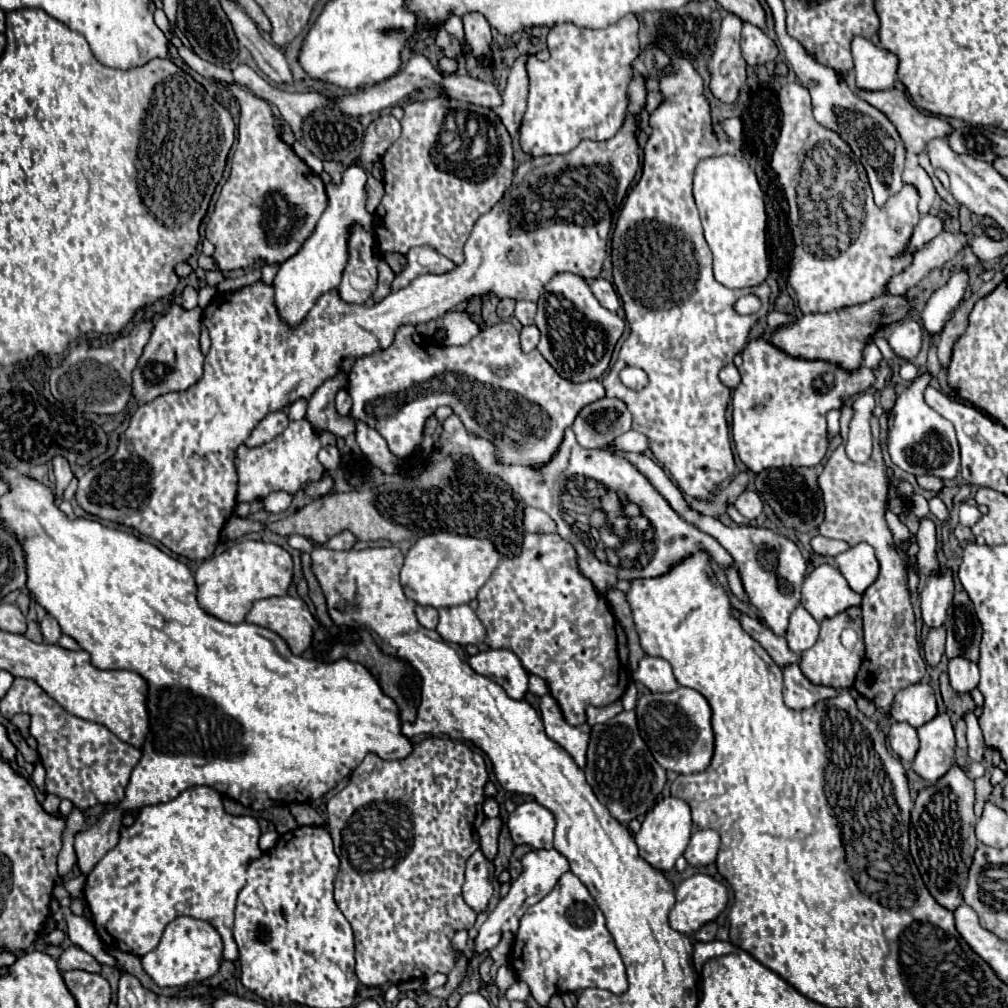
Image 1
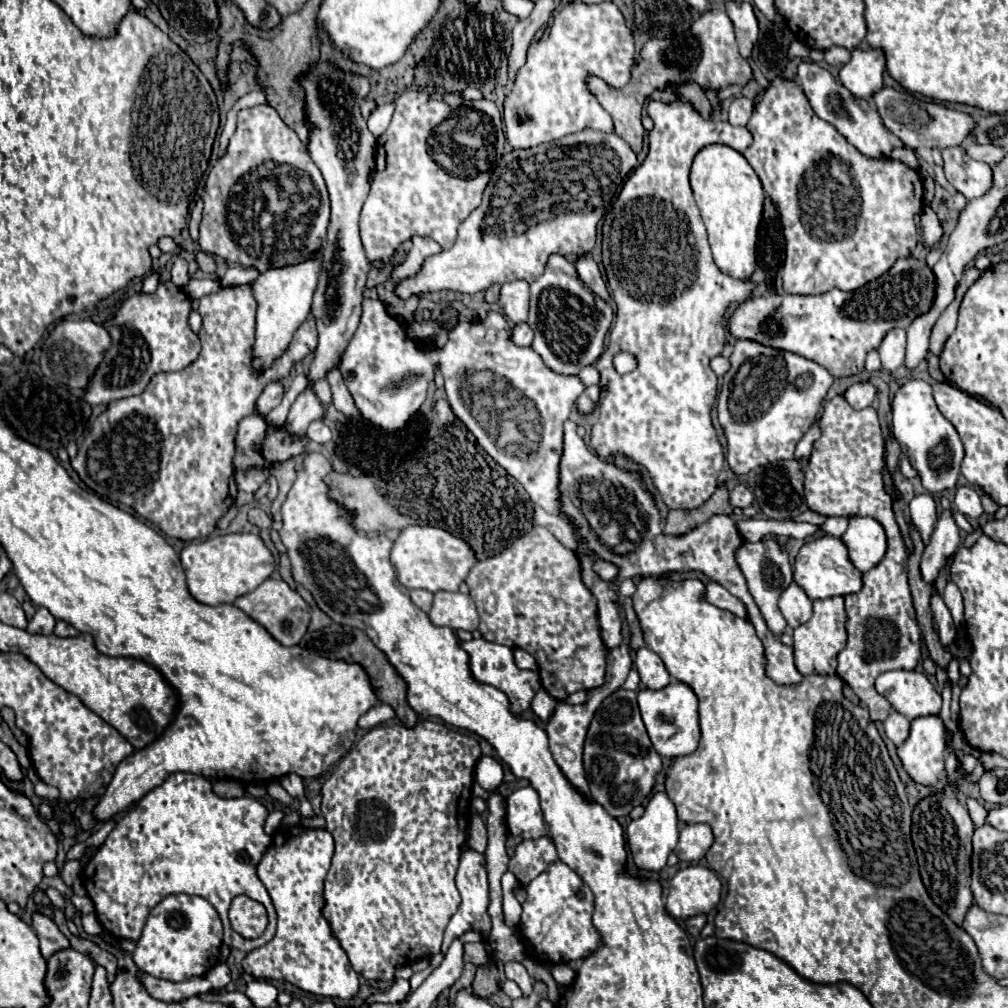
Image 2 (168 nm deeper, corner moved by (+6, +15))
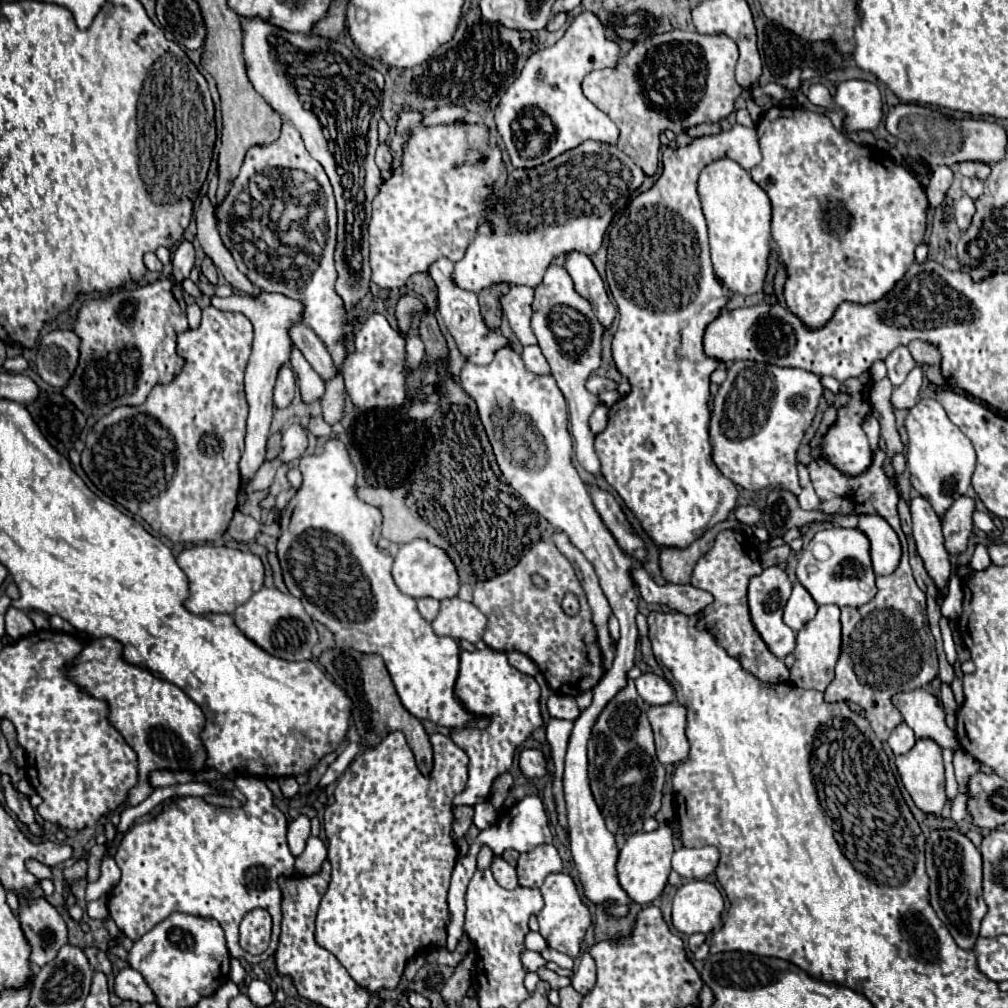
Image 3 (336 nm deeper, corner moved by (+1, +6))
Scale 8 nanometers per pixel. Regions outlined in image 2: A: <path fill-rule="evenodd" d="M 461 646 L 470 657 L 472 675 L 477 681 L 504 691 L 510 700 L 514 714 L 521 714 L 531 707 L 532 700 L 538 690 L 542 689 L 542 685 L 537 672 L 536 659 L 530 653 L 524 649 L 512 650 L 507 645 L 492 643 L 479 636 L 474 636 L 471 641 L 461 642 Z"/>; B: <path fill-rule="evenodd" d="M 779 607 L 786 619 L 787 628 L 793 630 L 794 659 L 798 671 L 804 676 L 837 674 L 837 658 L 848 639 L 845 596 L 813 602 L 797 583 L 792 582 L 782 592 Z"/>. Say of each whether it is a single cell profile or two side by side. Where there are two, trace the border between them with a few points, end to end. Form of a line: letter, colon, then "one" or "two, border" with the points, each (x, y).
A: two, border (513, 650), (514, 661), (520, 668), (536, 672)
B: two, border (813, 602), (811, 616), (793, 630)

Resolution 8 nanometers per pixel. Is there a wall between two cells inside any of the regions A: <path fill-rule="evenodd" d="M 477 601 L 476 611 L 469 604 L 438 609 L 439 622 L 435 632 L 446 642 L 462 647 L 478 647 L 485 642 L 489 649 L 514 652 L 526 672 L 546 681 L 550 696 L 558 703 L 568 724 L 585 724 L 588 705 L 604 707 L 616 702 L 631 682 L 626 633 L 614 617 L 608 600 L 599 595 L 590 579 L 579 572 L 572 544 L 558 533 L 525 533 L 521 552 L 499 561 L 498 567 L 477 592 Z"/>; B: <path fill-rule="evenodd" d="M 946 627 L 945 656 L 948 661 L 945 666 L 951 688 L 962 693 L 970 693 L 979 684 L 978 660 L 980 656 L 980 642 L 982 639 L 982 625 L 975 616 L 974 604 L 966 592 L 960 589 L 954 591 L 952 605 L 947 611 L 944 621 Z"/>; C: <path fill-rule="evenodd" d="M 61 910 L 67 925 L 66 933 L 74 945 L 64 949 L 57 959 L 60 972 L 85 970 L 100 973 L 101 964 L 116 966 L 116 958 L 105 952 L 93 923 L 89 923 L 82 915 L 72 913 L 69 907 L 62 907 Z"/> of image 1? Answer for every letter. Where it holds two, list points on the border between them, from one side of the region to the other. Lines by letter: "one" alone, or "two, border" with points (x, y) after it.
A: two, border (475, 611), (477, 618), (485, 629), (485, 641)
B: two, border (948, 659), (951, 656), (960, 655), (976, 663)
C: two, border (74, 945), (81, 947), (101, 963)

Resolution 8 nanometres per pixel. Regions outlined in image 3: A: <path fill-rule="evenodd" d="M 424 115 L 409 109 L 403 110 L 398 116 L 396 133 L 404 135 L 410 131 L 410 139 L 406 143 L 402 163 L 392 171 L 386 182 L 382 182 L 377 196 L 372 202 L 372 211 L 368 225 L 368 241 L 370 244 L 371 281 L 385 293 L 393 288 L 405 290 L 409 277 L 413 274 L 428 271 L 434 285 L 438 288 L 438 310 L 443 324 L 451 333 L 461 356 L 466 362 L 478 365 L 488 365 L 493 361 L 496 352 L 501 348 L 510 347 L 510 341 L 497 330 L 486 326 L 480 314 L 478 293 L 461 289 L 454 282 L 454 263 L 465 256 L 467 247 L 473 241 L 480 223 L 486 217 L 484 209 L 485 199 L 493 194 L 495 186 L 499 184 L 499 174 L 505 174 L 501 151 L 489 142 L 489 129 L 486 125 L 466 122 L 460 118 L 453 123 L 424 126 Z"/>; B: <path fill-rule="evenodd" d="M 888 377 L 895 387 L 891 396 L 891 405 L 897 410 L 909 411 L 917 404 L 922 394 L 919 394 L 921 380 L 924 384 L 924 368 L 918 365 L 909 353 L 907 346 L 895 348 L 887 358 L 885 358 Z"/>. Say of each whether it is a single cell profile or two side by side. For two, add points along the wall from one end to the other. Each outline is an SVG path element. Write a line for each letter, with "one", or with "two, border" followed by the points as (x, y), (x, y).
A: two, border (453, 263), (447, 257), (441, 257), (428, 270)
B: two, border (917, 365), (906, 377), (895, 387)

